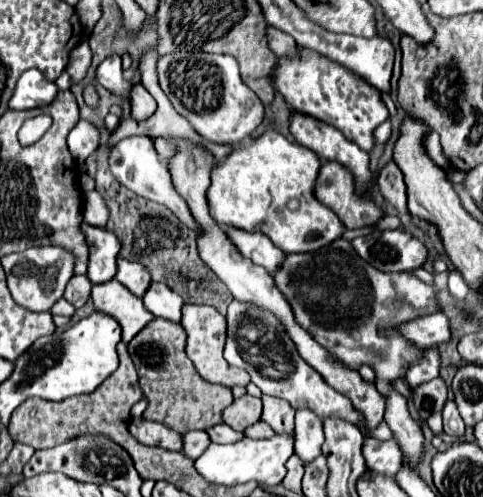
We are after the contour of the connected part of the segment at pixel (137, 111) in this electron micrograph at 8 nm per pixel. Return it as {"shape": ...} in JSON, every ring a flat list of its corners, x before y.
{"shape":[[135,84,133,86,135,90,133,90,133,98,131,98,131,118,133,120,145,120,145,118,149,118,155,110,157,110,157,102,153,100,153,96,141,86,141,84]]}

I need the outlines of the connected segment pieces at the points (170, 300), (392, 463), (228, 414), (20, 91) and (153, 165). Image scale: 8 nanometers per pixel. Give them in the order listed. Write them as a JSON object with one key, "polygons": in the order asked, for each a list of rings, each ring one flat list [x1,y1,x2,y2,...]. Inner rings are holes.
{"polygons":[[[153,282,147,294,143,296,143,302,145,302,145,308,153,312,155,316,177,322,177,324,181,322,181,308,185,300,177,292,173,292,167,284]],[[367,436,363,444,363,458,371,472,385,474,385,476,395,476,403,462,401,450,393,438,377,440,377,438]],[[249,394,235,398,233,404,229,408,225,408,223,412,223,420,225,424,233,426,233,430,237,432,245,432,245,428,249,428,251,424,261,420,261,398,253,398]],[[27,70,21,74,21,78,17,82,9,108,13,108,13,110,39,108,39,106,51,104,57,94,59,94,57,84,51,80,45,80,43,72]],[[129,136,125,140,121,140,119,144,113,146,111,150,111,158,109,158,109,164,111,164,111,172,113,176,123,184,127,186,129,190,133,190,135,194,147,198,147,200,153,200,153,202,159,202,163,206,167,206,185,226,189,226,191,230,199,230,199,226,195,224,189,208,187,208,187,202,175,192,173,184,171,184,171,174,169,174,169,168,165,164,159,162,159,156,153,148,153,140,147,138,147,136]]]}

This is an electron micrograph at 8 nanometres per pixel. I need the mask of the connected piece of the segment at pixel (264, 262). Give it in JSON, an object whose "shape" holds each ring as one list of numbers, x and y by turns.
{"shape":[[225,226,225,234,229,236,229,240,233,240,237,250,245,258,263,266,267,272,275,272,285,258,285,254,279,248,275,248,275,244,267,236,259,232,241,232,239,228]]}

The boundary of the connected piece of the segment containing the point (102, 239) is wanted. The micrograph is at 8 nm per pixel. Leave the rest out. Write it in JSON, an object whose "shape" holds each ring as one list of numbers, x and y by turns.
{"shape":[[89,224,81,226,87,242,89,242,89,280,93,284,109,282,117,274,117,256,121,250,121,242,113,232,105,228,95,228]]}

